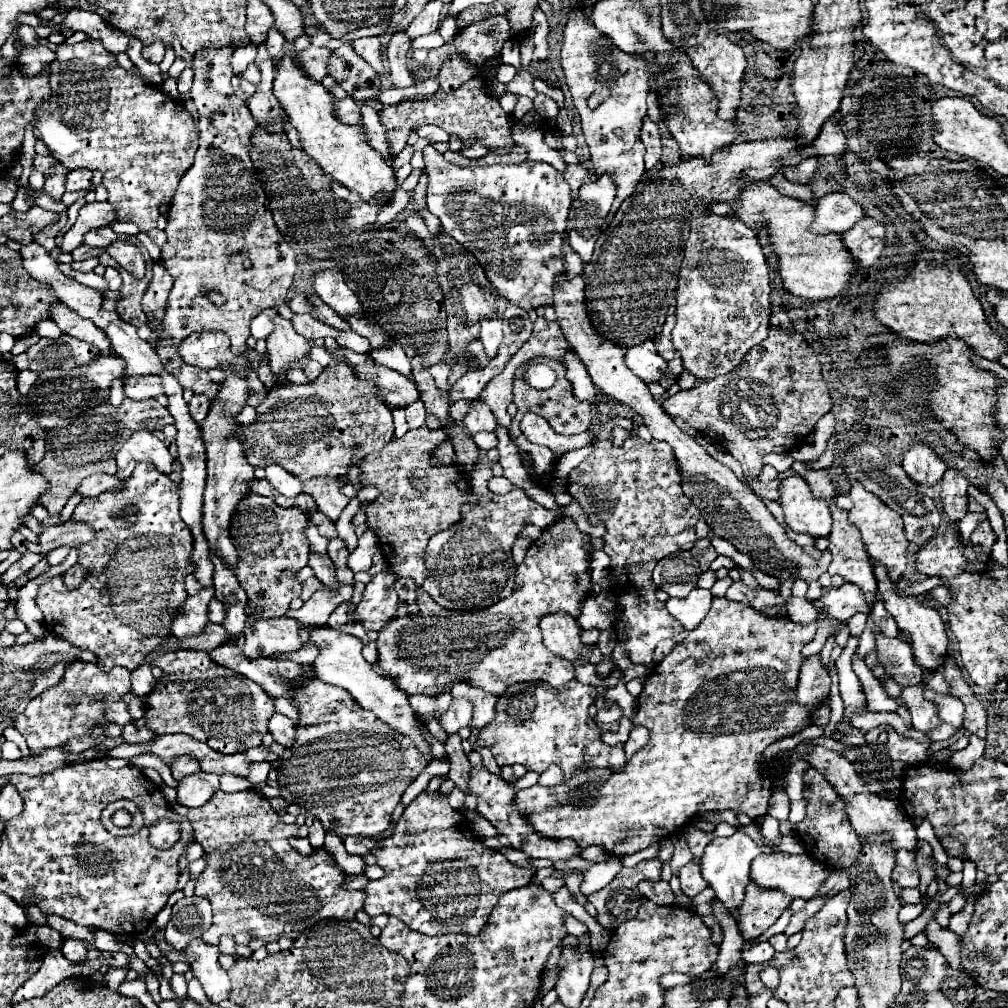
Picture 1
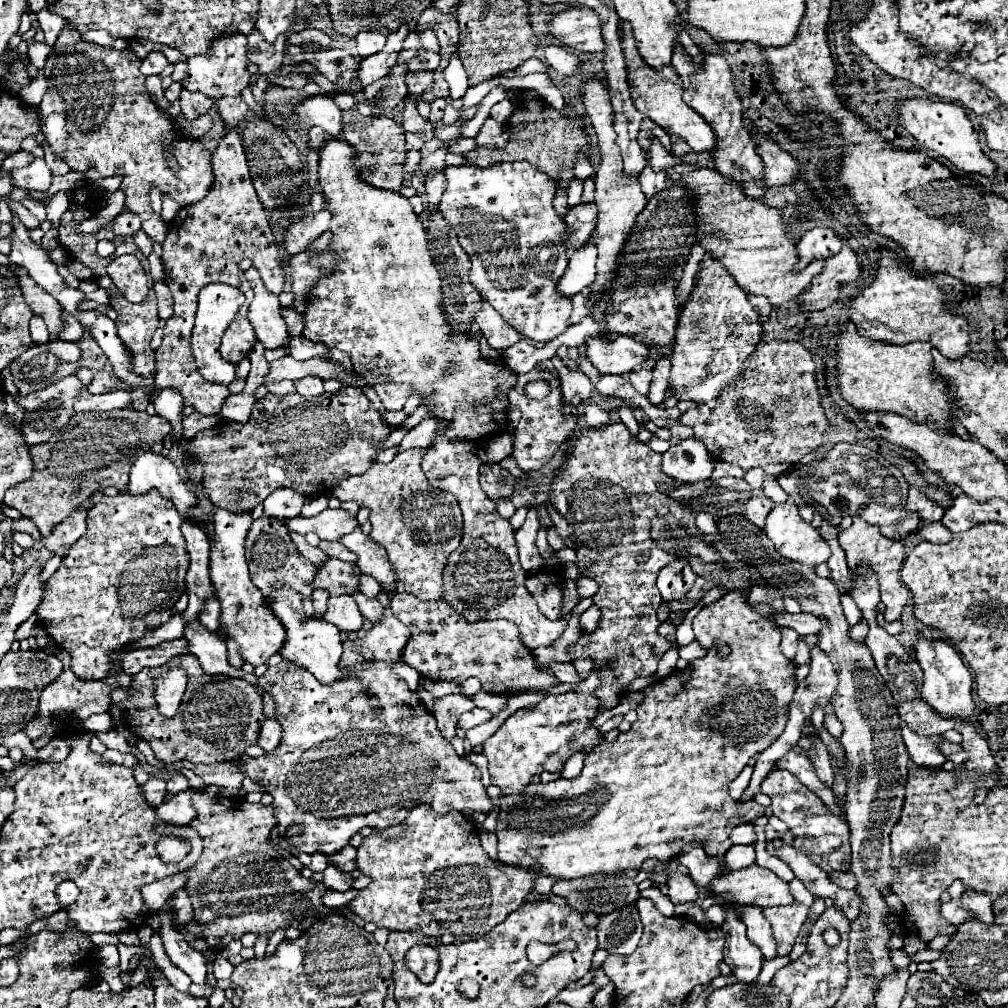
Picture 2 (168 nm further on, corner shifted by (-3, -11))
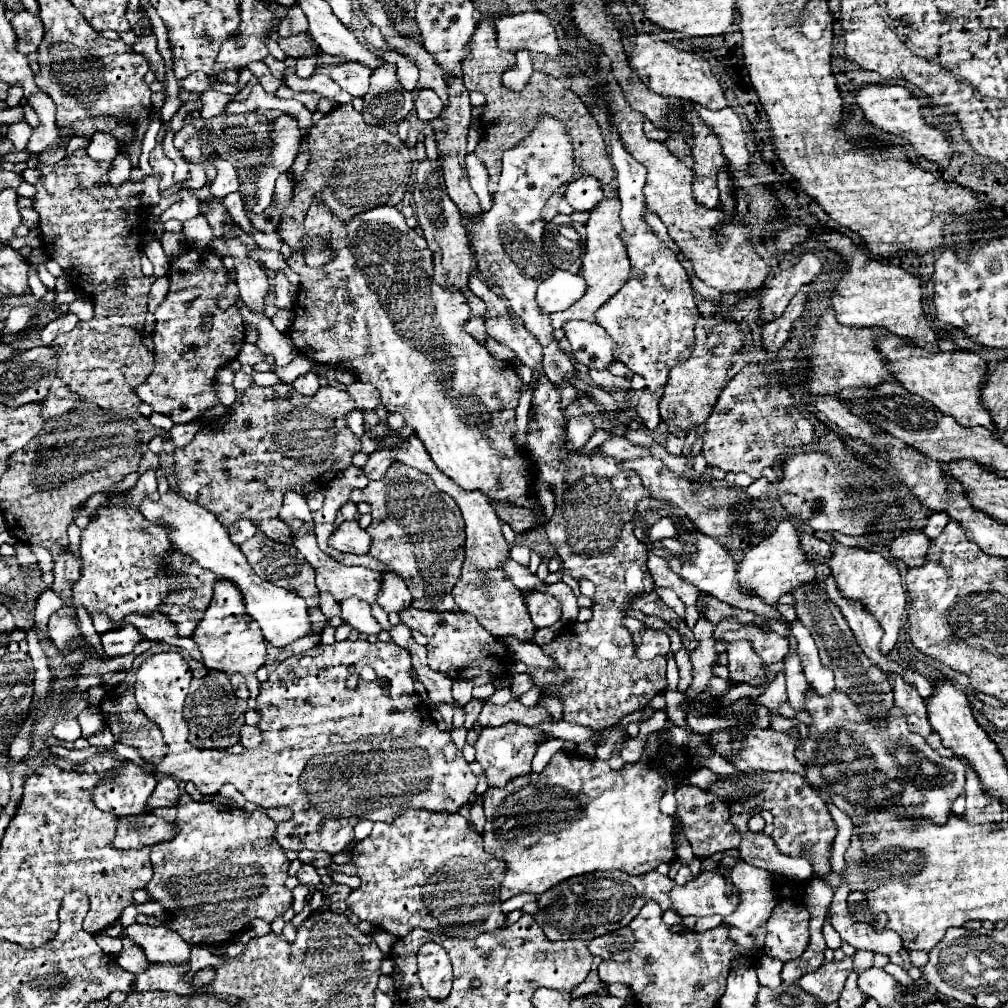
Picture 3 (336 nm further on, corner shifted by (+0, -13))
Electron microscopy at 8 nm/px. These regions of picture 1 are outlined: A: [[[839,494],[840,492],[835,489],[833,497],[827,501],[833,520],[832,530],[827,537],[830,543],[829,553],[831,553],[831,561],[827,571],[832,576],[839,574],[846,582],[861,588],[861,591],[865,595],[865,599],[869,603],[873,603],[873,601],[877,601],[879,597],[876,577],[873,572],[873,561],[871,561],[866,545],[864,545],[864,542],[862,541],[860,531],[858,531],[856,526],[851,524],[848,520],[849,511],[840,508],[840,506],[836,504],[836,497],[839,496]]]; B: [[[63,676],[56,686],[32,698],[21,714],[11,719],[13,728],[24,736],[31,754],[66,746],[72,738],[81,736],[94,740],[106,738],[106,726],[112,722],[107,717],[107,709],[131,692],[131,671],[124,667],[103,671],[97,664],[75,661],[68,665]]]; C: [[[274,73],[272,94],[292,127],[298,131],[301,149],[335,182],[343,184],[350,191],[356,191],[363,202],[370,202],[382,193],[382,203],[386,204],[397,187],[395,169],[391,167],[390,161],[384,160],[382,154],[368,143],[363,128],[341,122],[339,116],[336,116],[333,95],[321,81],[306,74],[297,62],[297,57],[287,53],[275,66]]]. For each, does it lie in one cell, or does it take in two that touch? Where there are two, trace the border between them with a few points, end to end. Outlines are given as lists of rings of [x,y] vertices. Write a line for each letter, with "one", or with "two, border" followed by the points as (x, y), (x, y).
A: one
B: one
C: one

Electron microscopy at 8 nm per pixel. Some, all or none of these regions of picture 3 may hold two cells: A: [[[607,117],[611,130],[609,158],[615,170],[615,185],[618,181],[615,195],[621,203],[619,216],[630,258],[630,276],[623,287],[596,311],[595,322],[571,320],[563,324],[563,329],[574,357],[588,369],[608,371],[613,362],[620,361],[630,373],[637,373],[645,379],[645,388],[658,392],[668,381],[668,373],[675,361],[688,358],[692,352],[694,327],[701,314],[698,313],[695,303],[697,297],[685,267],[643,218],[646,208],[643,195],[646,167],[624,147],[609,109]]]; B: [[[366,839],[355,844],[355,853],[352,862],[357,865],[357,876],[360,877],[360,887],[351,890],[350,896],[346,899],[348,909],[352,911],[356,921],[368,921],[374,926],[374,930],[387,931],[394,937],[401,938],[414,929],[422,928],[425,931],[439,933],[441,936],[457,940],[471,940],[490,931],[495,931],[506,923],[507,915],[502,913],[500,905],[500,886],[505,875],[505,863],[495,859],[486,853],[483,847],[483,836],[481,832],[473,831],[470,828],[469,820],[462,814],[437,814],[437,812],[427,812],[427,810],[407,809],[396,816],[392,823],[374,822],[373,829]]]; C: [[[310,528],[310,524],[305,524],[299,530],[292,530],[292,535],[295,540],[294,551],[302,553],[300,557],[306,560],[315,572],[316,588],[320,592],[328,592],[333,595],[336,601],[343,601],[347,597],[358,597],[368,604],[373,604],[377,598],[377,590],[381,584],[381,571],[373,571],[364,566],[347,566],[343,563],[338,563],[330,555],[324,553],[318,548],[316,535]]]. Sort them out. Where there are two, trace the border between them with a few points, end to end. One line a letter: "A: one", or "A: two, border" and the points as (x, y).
A: two, border (594, 322), (604, 329), (617, 346), (614, 352), (615, 360)
B: one
C: one

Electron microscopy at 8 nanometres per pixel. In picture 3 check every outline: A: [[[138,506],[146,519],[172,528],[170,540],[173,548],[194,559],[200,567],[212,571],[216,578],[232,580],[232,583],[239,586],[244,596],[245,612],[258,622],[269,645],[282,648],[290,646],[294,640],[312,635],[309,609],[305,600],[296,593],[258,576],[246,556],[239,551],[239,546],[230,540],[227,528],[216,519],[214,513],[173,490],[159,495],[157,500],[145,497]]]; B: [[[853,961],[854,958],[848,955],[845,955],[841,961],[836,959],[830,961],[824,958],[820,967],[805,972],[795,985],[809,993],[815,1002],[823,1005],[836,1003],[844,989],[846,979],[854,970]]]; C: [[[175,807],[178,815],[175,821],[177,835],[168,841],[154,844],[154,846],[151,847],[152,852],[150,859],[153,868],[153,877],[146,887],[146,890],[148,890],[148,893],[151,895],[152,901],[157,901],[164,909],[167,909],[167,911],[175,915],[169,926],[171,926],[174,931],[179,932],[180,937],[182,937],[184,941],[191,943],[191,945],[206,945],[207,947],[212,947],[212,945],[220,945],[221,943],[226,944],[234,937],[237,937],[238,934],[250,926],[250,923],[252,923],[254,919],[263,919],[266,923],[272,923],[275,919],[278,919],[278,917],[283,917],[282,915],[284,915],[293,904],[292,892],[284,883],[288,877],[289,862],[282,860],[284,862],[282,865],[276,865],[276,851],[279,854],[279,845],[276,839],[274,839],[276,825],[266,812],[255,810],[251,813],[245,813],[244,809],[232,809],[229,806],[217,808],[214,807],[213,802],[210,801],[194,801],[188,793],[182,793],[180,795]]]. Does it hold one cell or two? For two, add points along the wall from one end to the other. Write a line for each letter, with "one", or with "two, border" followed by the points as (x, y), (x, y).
A: one
B: one
C: one

